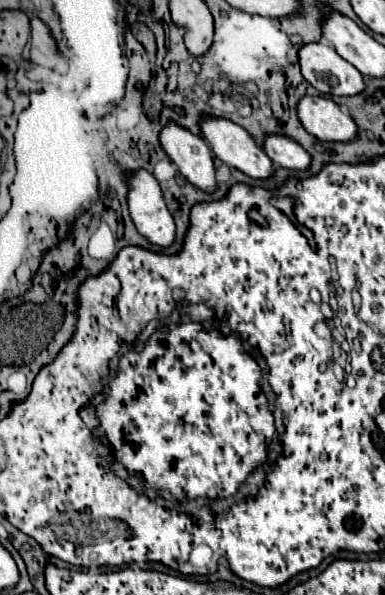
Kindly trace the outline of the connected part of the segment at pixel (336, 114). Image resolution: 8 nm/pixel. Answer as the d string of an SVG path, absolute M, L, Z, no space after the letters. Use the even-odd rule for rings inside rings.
M305 96L297 110L305 130L321 142L351 142L359 134L355 120L329 98Z

